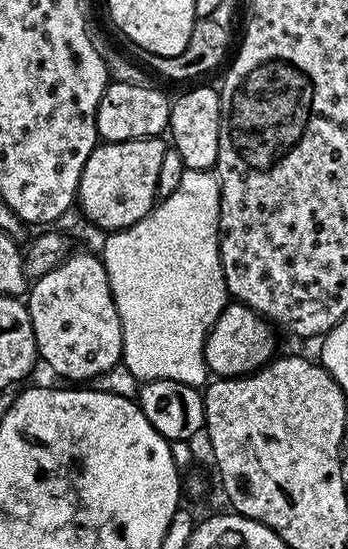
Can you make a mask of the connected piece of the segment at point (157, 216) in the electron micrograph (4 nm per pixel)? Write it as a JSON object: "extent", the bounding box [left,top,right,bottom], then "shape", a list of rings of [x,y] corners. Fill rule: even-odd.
{"extent":[100,169,230,387],"shape":[[[186,169],[184,175],[180,177],[179,186],[172,195],[163,198],[150,213],[134,223],[127,229],[115,229],[109,234],[110,237],[102,245],[100,256],[102,263],[106,267],[106,274],[110,280],[110,290],[114,296],[114,302],[120,315],[122,324],[122,360],[121,364],[126,365],[126,369],[132,376],[140,379],[139,382],[145,383],[155,381],[158,378],[172,379],[182,382],[185,385],[195,387],[203,386],[208,379],[206,360],[203,357],[203,345],[209,329],[214,325],[216,319],[222,314],[229,304],[230,296],[227,291],[226,280],[224,279],[222,260],[219,257],[219,215],[220,215],[220,191],[217,176],[210,171],[198,169]]]}

